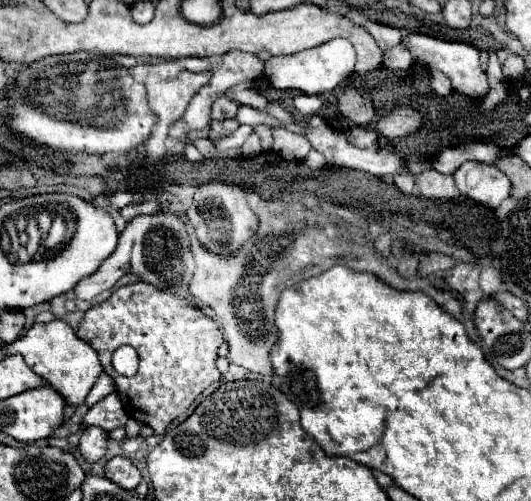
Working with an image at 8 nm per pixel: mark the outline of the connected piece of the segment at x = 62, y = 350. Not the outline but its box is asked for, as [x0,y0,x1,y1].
[16,320,102,406]

